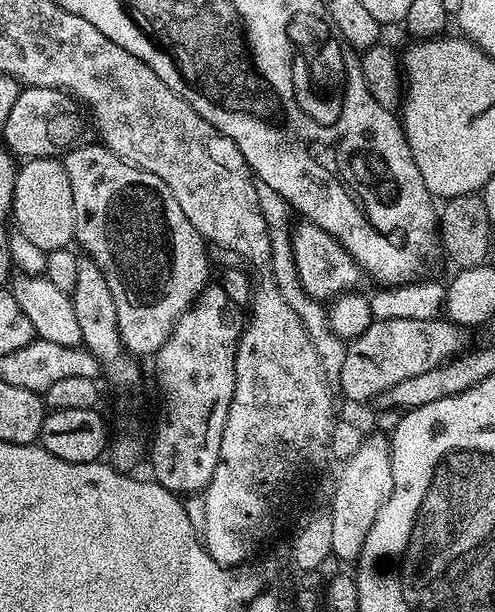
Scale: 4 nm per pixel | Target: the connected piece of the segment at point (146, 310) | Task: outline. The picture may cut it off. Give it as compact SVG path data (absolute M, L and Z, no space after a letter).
M94 143L94 145L78 144L64 154L63 160L67 179L71 179L71 199L75 203L73 236L76 244L81 244L85 248L82 250L88 256L93 257L95 263L99 263L99 267L105 270L107 283L111 286L111 295L115 295L115 311L119 315L119 335L121 342L125 345L125 352L138 359L152 358L163 347L163 343L167 343L167 339L173 335L177 320L196 305L197 298L200 297L206 285L210 284L209 257L205 254L207 242L199 231L195 231L195 227L191 227L191 219L187 219L187 215L183 215L183 207L179 207L175 195L171 195L171 187L167 187L167 183L163 183L163 179L159 179L159 175L155 175L151 171L143 171L138 165L132 165L129 161L122 161L120 157L115 156L113 152L100 143Z

